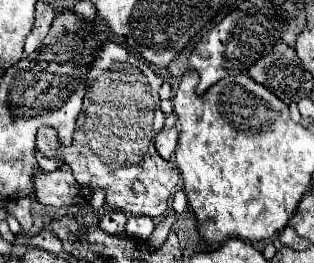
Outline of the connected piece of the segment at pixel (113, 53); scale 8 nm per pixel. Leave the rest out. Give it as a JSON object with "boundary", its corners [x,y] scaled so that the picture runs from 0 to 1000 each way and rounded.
{"boundary":[[[331,163],[280,278],[280,354],[242,468],[236,544],[223,559],[191,551],[178,498],[140,483],[121,506],[121,574],[159,605],[197,597],[229,635],[255,711],[287,711],[293,726],[331,719],[350,787],[408,817],[510,825],[573,688],[561,627],[522,612],[490,559],[490,521],[522,475],[503,369],[510,323],[516,293],[452,255],[427,209],[376,163]]]}

